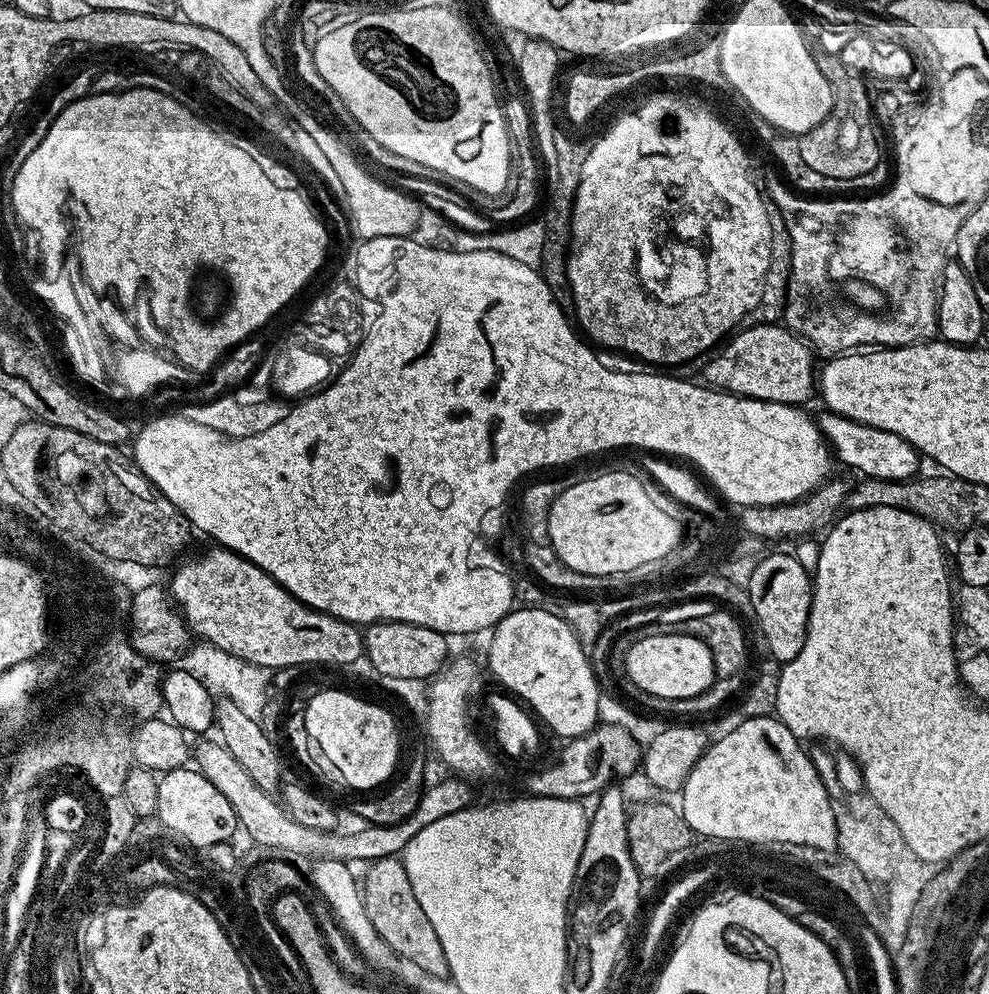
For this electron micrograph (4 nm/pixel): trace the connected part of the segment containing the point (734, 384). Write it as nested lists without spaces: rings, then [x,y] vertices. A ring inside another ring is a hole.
[[[753,323],[751,327],[741,327],[719,351],[707,357],[703,379],[711,387],[734,396],[748,396],[752,400],[779,404],[807,405],[807,400],[818,392],[818,372],[815,367],[812,369],[813,349],[779,323]]]

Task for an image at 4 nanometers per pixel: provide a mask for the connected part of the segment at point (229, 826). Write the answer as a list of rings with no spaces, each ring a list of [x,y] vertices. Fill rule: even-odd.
[[[195,767],[170,769],[159,777],[159,781],[156,816],[170,831],[177,832],[185,845],[193,844],[199,850],[205,850],[215,843],[231,841],[232,835],[238,832],[234,806],[230,806],[230,802],[226,802],[226,798],[222,798],[222,794]]]

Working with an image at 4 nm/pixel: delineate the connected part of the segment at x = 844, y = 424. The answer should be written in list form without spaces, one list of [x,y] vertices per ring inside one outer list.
[[[825,411],[824,417],[819,417],[820,433],[824,435],[824,439],[828,441],[828,447],[834,453],[835,459],[840,460],[848,468],[857,468],[861,477],[870,479],[888,479],[910,481],[917,475],[916,472],[922,463],[921,457],[910,442],[906,442],[906,438],[902,438],[898,434],[894,434],[890,430],[882,430],[874,426],[866,426],[862,422],[854,422],[850,418],[840,416],[837,412]]]

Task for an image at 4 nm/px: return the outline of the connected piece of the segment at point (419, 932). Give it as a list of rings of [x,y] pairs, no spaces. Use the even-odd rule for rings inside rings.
[[[391,856],[373,860],[369,868],[372,868],[368,872],[369,880],[362,884],[364,905],[366,914],[370,914],[370,922],[374,922],[374,930],[378,930],[382,942],[395,957],[414,962],[426,974],[447,977],[449,971],[446,950],[442,950],[442,942],[438,942],[438,934],[434,934],[430,918],[426,918],[422,906],[418,906],[418,898],[414,898],[414,886],[410,886],[403,859]]]

